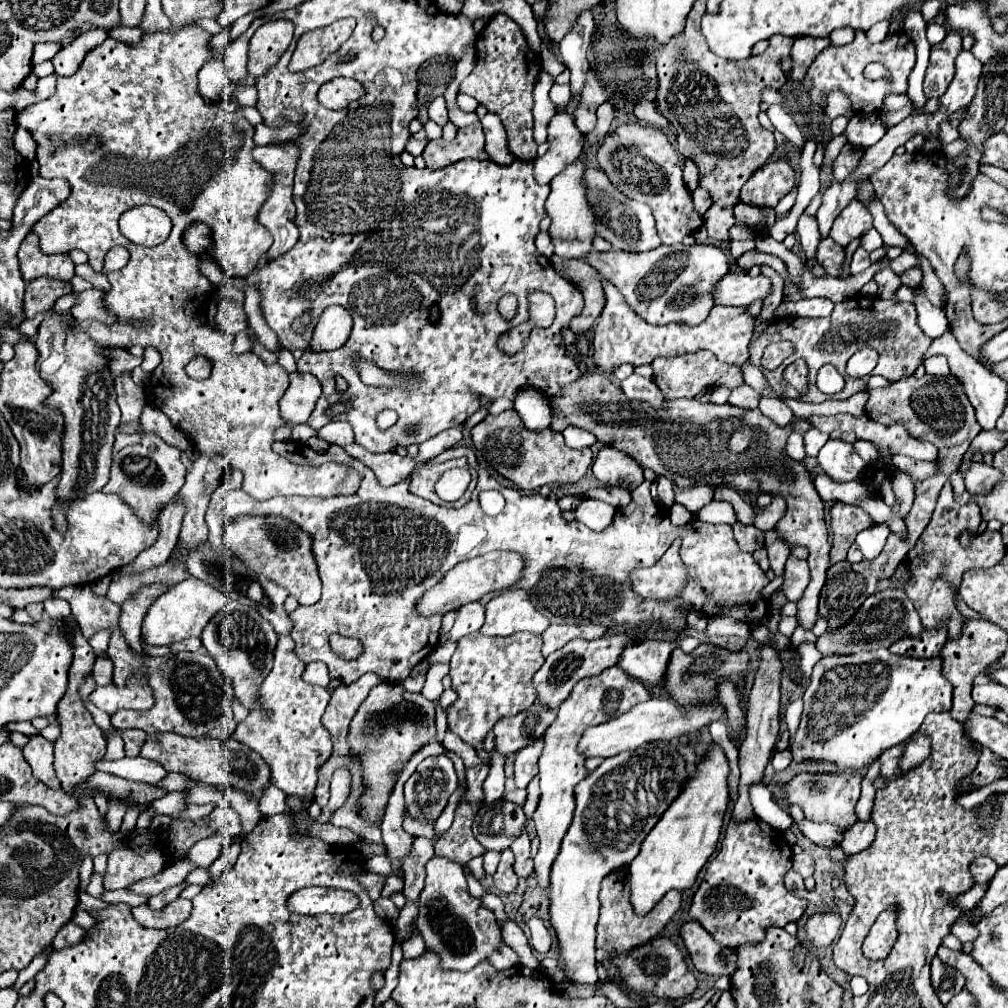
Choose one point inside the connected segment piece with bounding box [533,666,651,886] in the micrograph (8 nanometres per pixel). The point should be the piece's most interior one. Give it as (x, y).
(594, 700)

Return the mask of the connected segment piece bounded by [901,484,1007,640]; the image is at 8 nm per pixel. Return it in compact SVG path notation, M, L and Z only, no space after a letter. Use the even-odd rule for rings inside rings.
M945 484L943 490L941 490L941 496L939 496L939 502L937 502L937 512L933 512L933 518L927 524L927 536L919 538L917 546L913 546L913 552L909 552L907 558L905 558L905 562L909 564L909 566L905 566L907 574L909 574L909 580L901 582L901 584L909 592L917 612L921 616L923 626L925 628L945 626L949 640L957 640L961 636L963 624L967 620L957 610L957 604L955 604L955 596L959 592L963 572L967 568L995 566L1007 554L1007 546L1003 544L1001 534L993 532L993 530L981 532L981 536L975 538L975 542L971 544L969 550L963 548L957 542L957 534L961 530L971 530L973 534L977 534L977 528L979 528L979 522L981 522L979 518L981 518L979 506L975 502L959 504L953 496L953 486ZM943 566L947 570L941 570Z

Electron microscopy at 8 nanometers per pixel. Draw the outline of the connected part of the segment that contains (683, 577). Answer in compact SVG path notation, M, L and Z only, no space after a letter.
M667 550L667 554L661 558L661 564L635 570L631 578L633 590L651 600L673 600L689 582L689 574L679 558L679 550Z

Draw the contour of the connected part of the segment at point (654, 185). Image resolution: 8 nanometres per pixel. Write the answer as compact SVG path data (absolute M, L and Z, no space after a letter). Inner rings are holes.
M631 122L619 124L599 146L597 162L619 192L653 210L657 234L663 244L679 244L687 234L693 234L703 224L703 218L693 208L691 192L683 182L679 156L661 130Z

